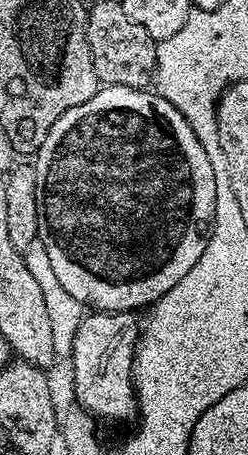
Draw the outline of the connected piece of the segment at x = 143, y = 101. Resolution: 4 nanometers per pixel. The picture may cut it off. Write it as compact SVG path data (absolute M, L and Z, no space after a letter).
M110 85L100 86L97 94L89 97L85 105L77 105L61 117L49 129L49 137L45 141L37 154L34 156L33 164L37 169L37 197L39 198L39 240L45 245L49 252L49 261L53 269L57 272L57 278L61 280L61 285L72 297L77 297L77 301L83 303L84 308L95 311L134 311L150 308L156 303L193 265L197 265L197 260L201 258L201 253L205 253L208 232L205 230L205 223L199 219L194 219L195 207L203 210L204 220L210 221L215 217L215 198L217 197L217 181L213 181L213 169L209 166L187 167L191 163L192 156L186 146L178 147L175 142L178 139L190 141L194 137L193 129L189 121L185 121L183 115L175 115L163 99L151 99L151 89L140 89L137 87L112 87Z

